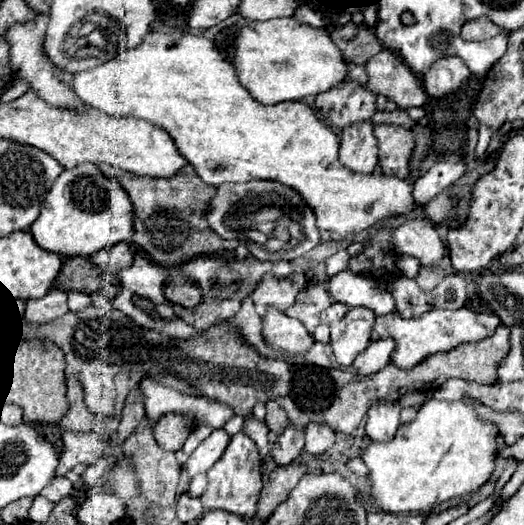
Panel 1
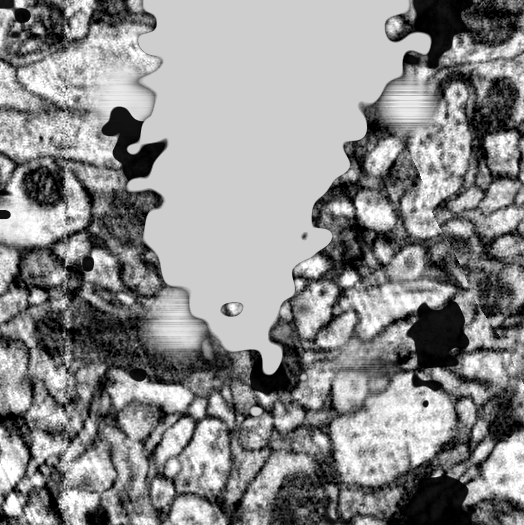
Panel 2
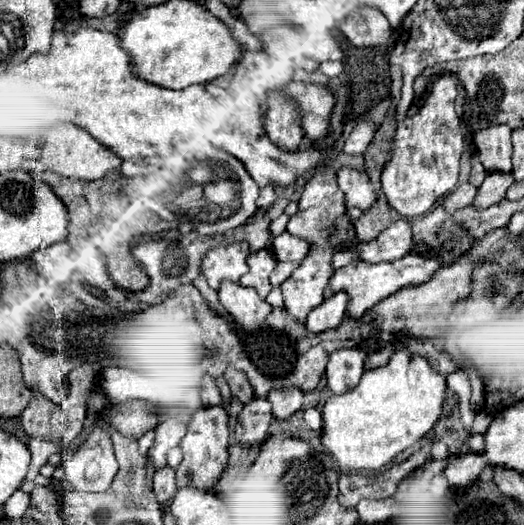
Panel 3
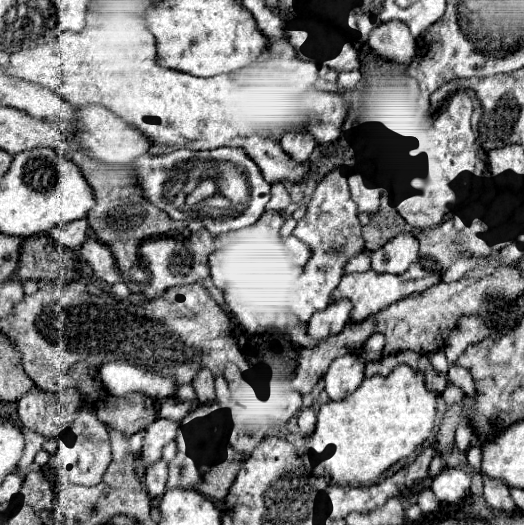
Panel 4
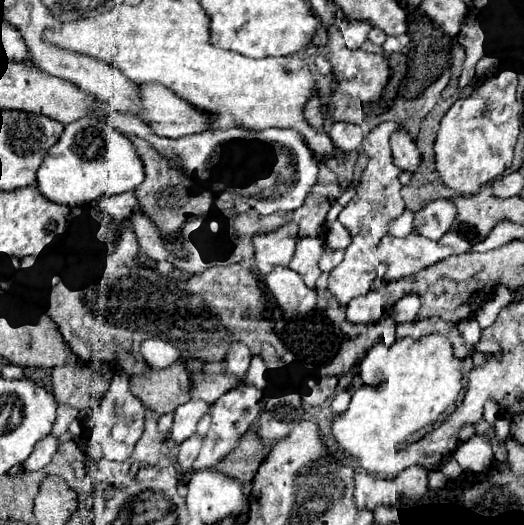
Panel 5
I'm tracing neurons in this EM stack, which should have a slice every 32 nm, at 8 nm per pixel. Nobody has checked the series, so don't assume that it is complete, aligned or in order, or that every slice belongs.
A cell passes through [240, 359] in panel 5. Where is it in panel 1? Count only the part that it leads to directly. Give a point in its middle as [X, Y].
[258, 431]

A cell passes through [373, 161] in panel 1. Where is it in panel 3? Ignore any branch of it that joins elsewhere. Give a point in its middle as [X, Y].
[283, 125]

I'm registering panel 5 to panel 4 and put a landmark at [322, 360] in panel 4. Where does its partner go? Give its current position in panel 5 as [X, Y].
[360, 347]

